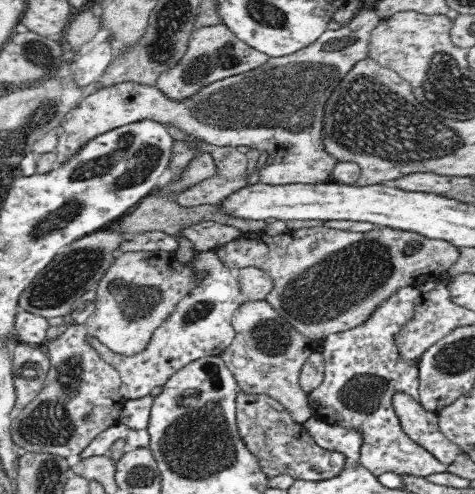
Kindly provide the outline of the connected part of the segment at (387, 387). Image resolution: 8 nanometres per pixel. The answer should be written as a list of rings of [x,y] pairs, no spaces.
[[[418,287],[401,288],[377,306],[372,317],[363,325],[325,337],[321,344],[323,382],[308,393],[312,416],[329,425],[361,431],[363,446],[359,463],[377,478],[389,471],[421,477],[448,471],[448,465],[437,460],[424,446],[419,446],[405,434],[393,408],[393,396],[396,393],[407,393],[419,402],[418,360],[409,361],[401,357],[396,337],[413,321],[420,297],[421,290]]]

